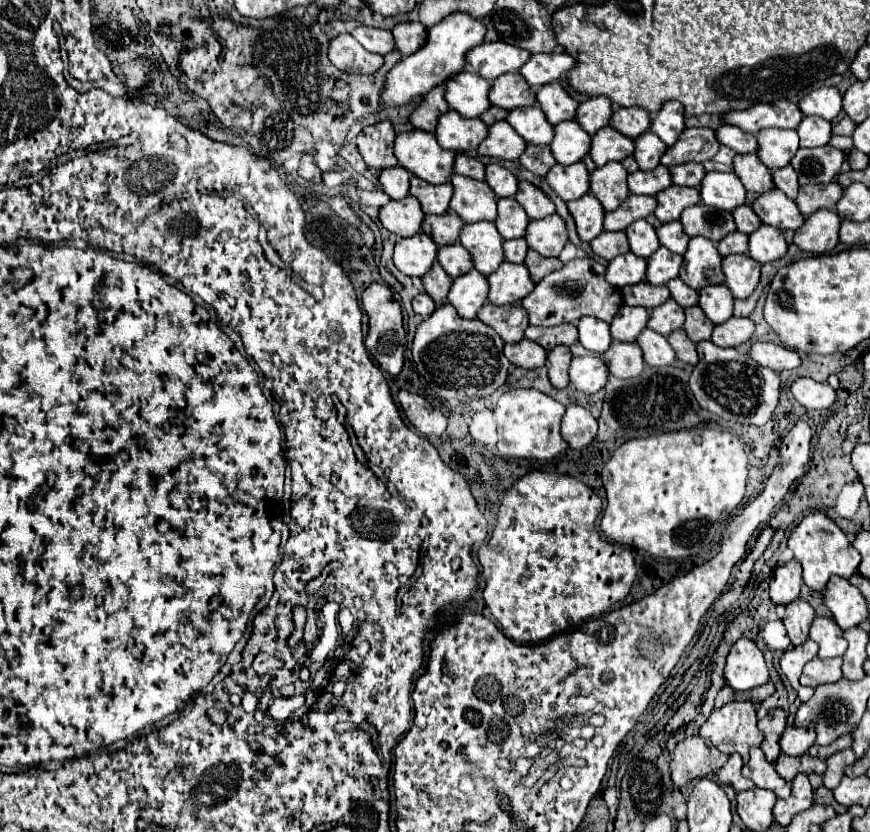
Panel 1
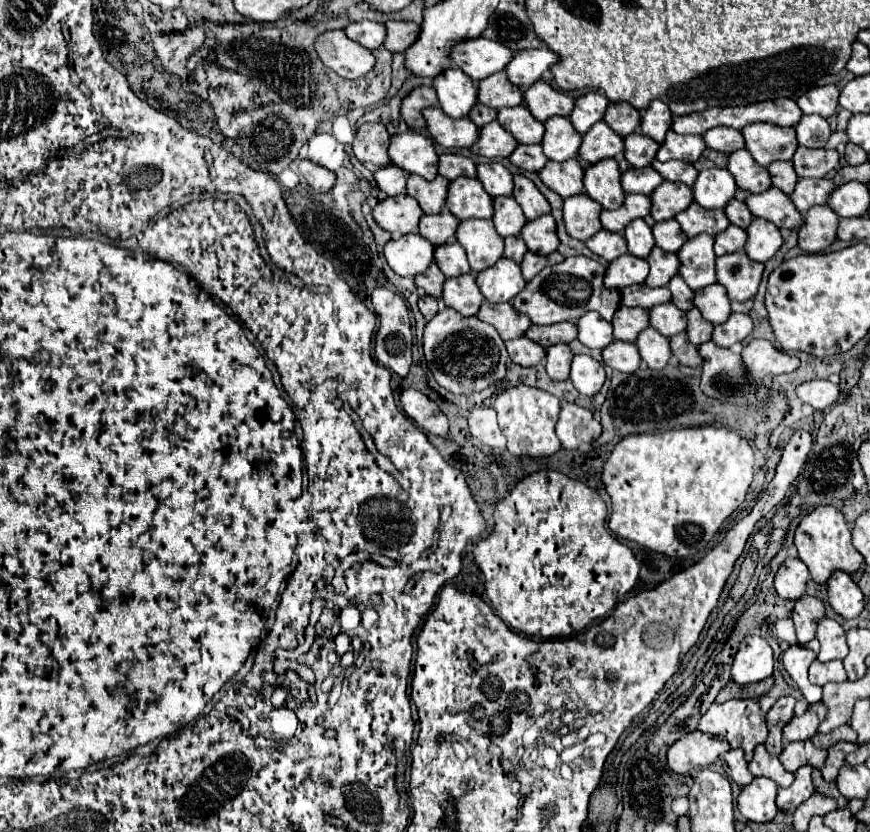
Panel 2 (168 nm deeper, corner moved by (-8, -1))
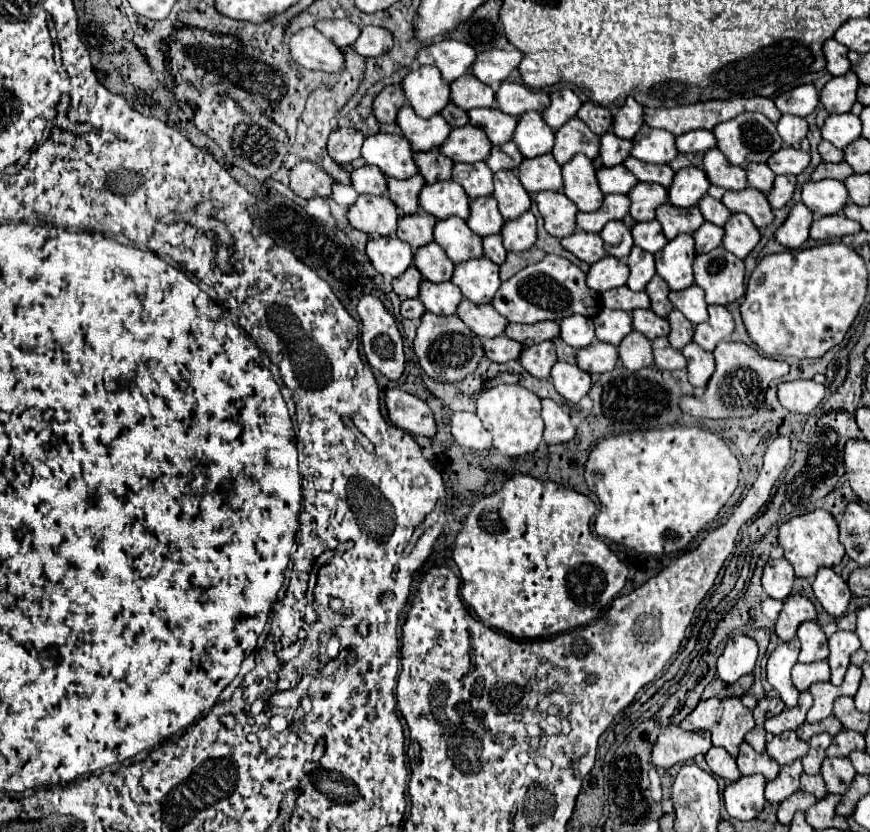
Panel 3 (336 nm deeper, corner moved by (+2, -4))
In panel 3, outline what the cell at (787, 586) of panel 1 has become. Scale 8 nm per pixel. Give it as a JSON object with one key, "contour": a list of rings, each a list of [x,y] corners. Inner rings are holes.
{"contour":[[[768,560],[762,574],[762,586],[764,592],[774,600],[784,600],[792,594],[792,582],[794,582],[794,568],[788,560]]]}

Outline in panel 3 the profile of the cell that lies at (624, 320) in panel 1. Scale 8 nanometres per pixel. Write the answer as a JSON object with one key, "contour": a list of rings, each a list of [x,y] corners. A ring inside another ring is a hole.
{"contour":[[[602,308],[598,316],[594,316],[594,326],[596,326],[596,338],[600,342],[618,346],[622,338],[632,330],[632,318],[624,310]]]}

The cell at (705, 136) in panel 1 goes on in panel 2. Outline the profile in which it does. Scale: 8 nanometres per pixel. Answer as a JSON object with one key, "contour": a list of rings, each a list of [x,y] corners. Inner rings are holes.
{"contour":[[[674,131],[666,133],[664,143],[656,151],[658,161],[670,161],[670,159],[680,159],[686,163],[694,163],[702,157],[706,145],[702,137],[696,135],[678,135]]]}

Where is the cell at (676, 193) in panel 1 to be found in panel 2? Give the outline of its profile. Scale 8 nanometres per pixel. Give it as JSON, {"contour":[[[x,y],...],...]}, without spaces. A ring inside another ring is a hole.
{"contour":[[[662,181],[652,193],[652,209],[650,215],[656,221],[666,221],[672,219],[676,213],[684,211],[692,203],[692,189],[688,185],[672,183],[672,181]]]}

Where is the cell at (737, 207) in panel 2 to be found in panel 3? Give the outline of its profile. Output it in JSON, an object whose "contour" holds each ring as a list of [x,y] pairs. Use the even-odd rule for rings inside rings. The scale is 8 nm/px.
{"contour":[[[706,196],[704,200],[698,202],[698,208],[700,212],[704,214],[704,218],[712,224],[718,224],[718,226],[724,226],[726,224],[726,218],[732,216],[732,212],[720,202],[720,200],[714,200],[712,196]]]}

